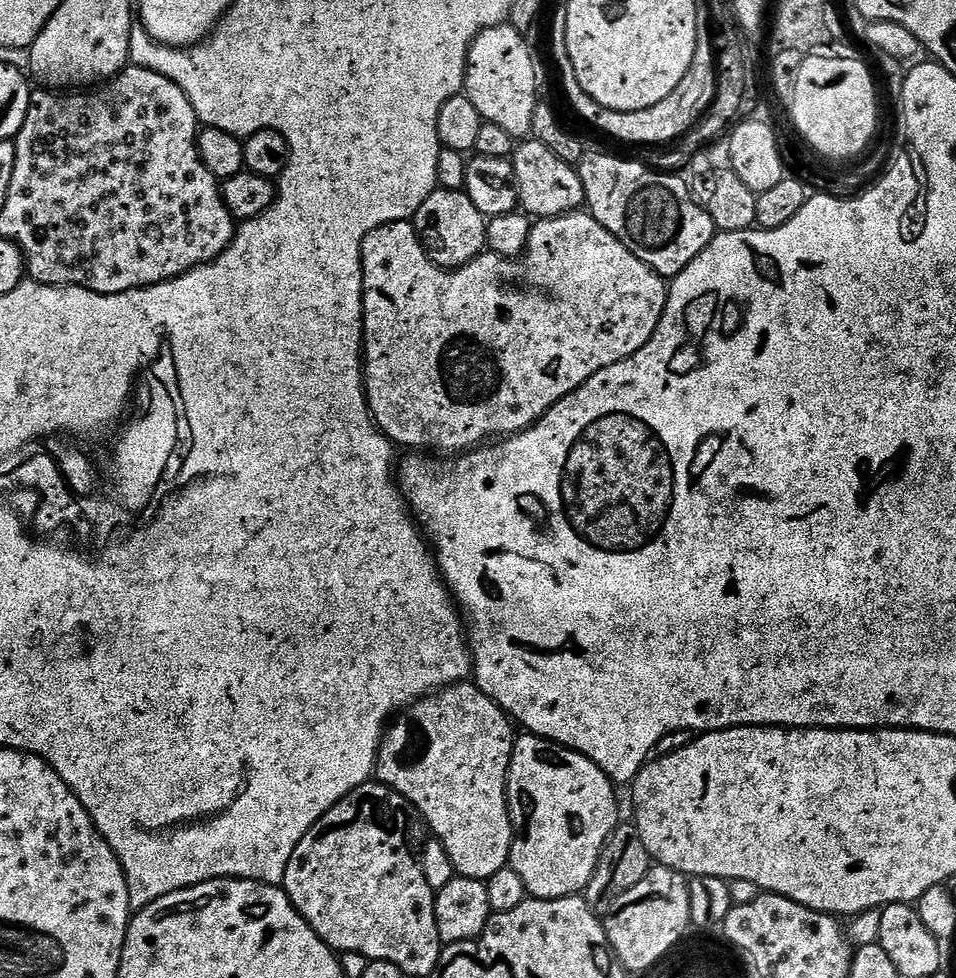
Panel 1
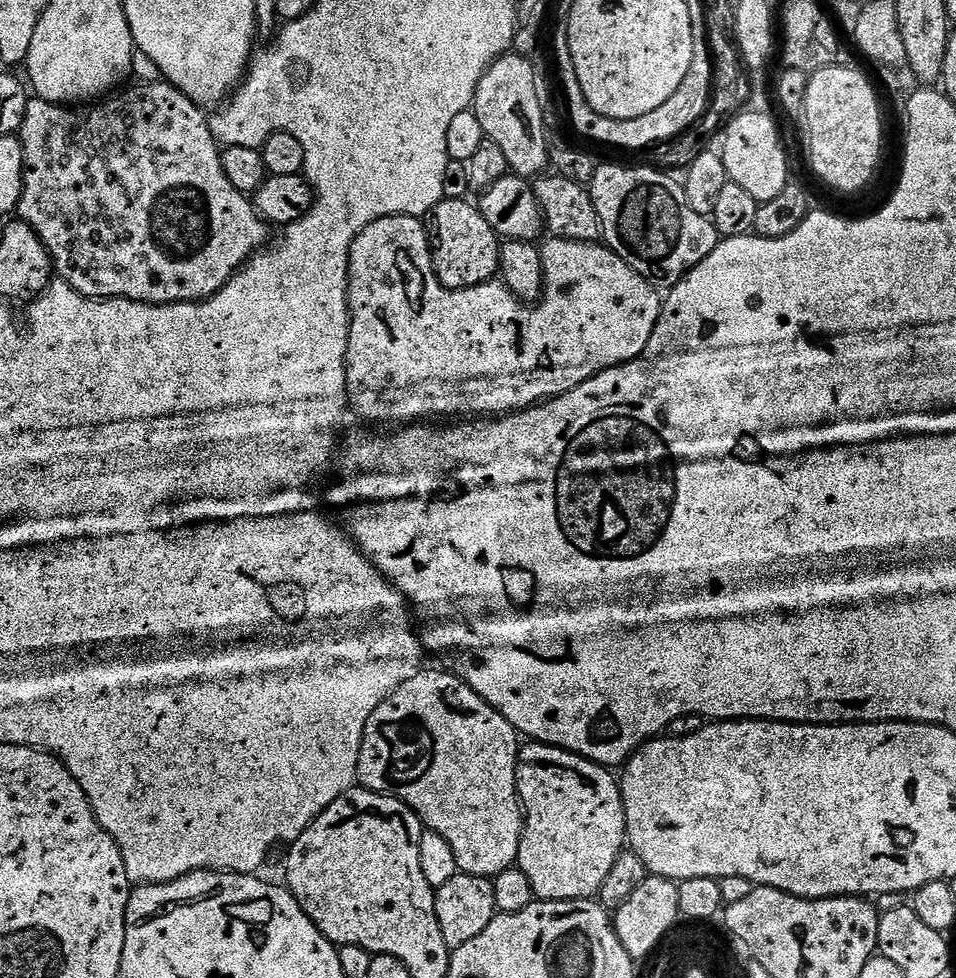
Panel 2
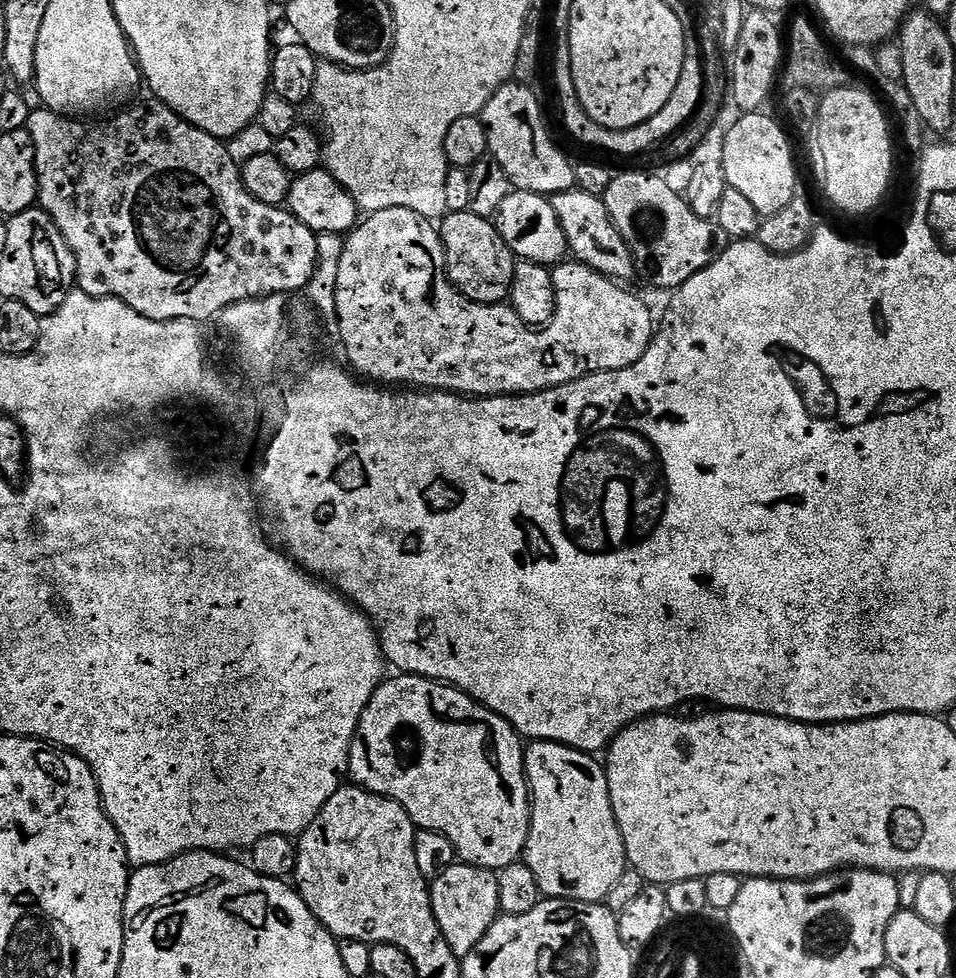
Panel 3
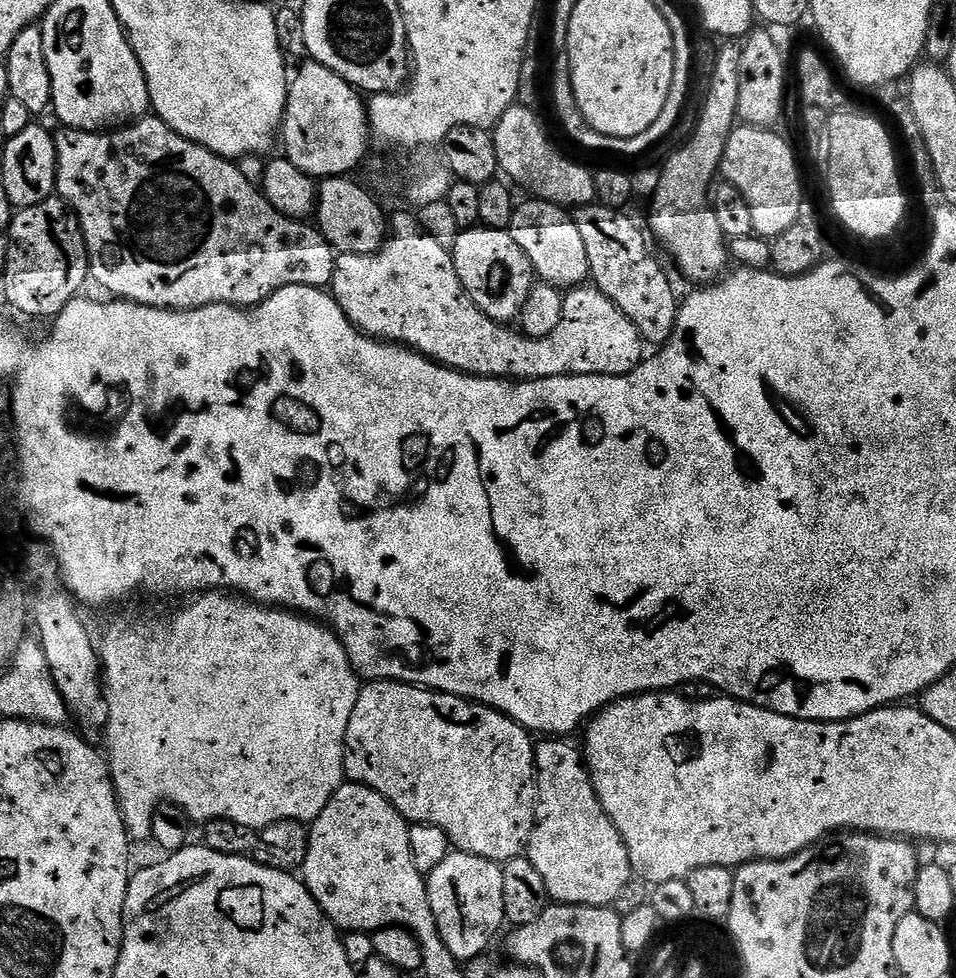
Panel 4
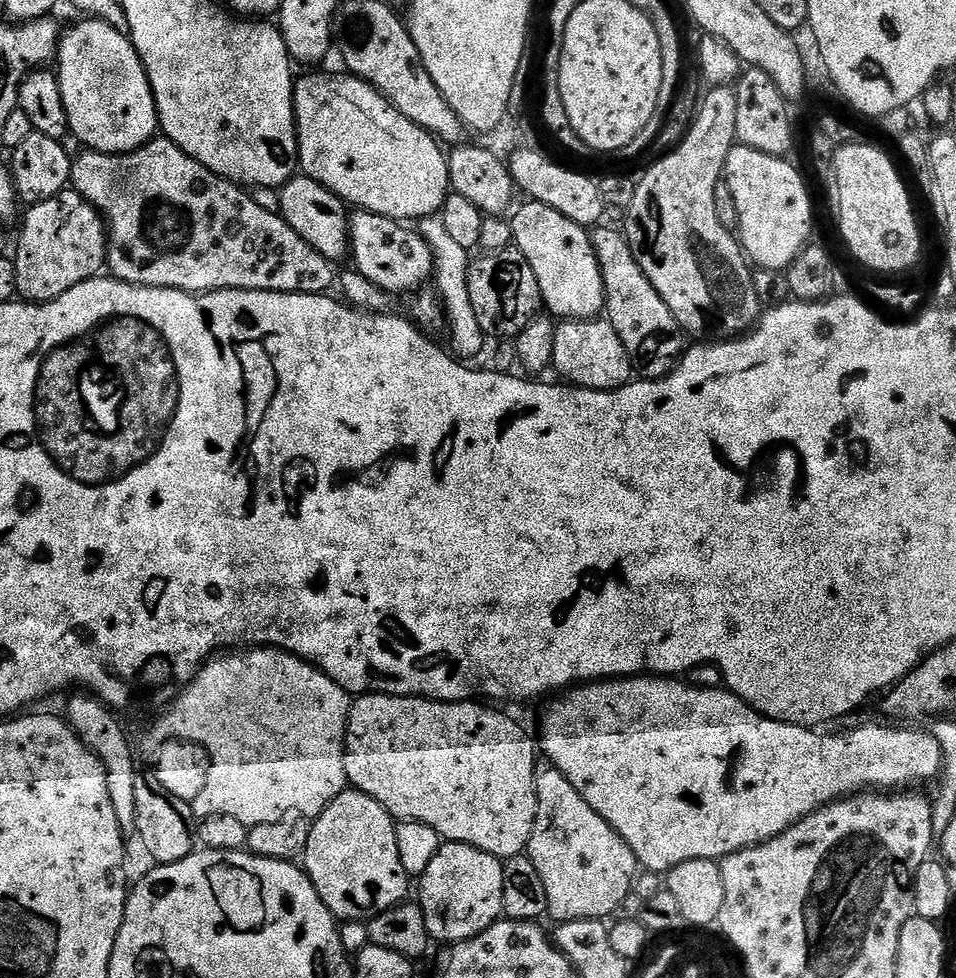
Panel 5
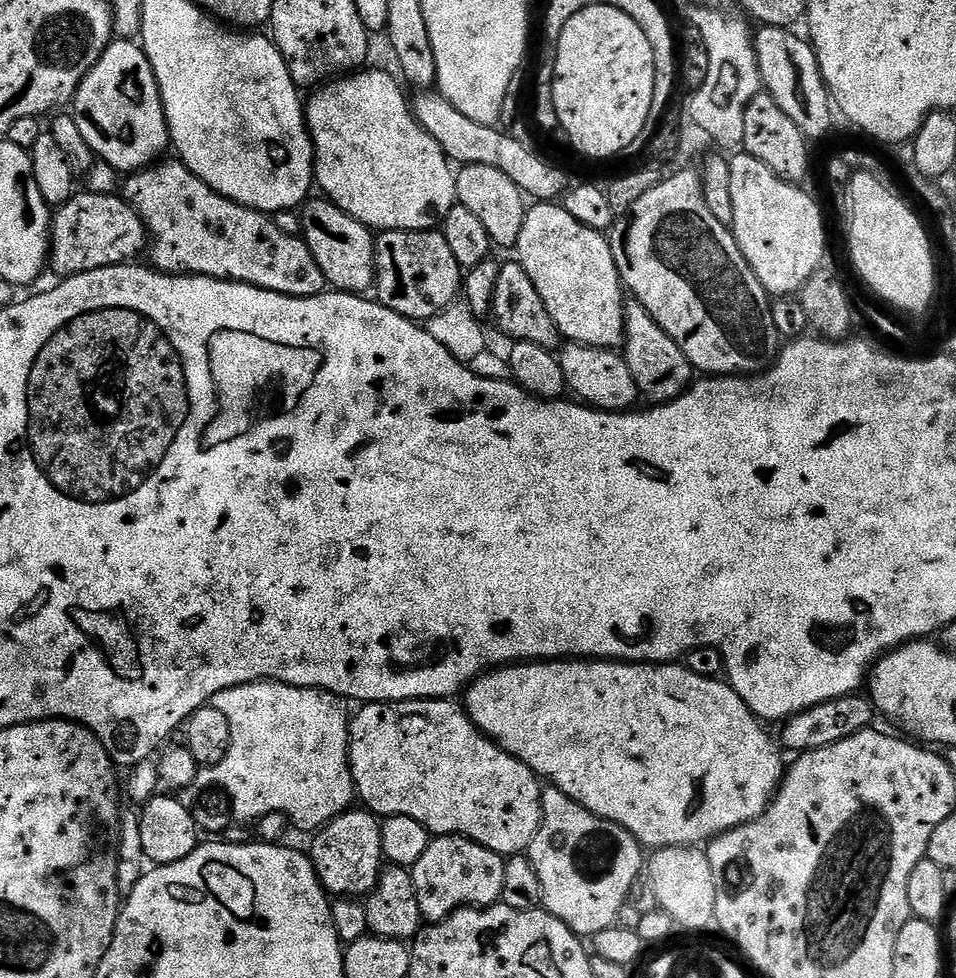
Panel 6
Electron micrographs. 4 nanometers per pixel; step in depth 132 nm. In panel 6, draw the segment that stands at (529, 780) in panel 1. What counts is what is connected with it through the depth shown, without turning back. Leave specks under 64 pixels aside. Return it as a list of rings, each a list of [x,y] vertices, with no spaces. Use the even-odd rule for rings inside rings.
[[[551,786],[545,787],[540,793],[540,815],[540,829],[538,834],[534,834],[534,842],[530,842],[526,855],[538,874],[538,882],[542,882],[543,907],[554,914],[554,918],[566,922],[566,926],[570,926],[577,936],[594,937],[598,930],[606,930],[615,924],[618,910],[629,903],[631,896],[628,895],[640,876],[640,868],[642,872],[646,864],[642,846],[621,824],[596,816],[562,794],[562,790]]]

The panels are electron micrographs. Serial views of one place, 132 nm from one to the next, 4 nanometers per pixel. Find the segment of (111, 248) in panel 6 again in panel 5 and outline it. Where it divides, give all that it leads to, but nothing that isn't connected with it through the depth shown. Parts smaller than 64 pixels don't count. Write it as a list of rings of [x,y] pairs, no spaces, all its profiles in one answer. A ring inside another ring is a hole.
[[[65,190],[60,192],[54,198],[46,198],[46,202],[38,202],[37,204],[31,205],[27,211],[28,213],[25,214],[24,221],[22,221],[23,216],[19,221],[19,224],[21,223],[20,237],[18,237],[17,240],[14,240],[14,261],[17,268],[17,290],[19,295],[23,297],[25,301],[34,304],[45,304],[46,302],[50,302],[54,298],[66,294],[66,290],[78,286],[83,280],[93,279],[93,277],[99,273],[96,271],[98,271],[99,268],[103,269],[105,267],[108,258],[108,229],[105,225],[104,218],[93,204],[86,202],[86,198],[82,198],[75,190]]]

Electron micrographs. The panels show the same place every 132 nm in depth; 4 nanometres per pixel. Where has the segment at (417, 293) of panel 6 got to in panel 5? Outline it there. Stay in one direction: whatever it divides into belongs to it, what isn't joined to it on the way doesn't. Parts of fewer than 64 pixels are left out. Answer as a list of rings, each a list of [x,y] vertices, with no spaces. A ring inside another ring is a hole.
[[[356,210],[348,221],[350,256],[356,259],[355,271],[363,274],[386,294],[412,292],[433,279],[431,248],[415,227],[382,214]]]

